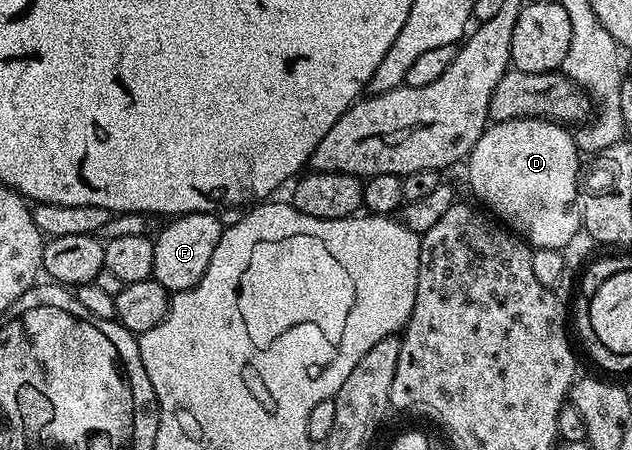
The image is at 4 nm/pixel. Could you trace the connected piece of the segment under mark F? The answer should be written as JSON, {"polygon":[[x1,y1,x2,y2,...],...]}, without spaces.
{"polygon":[[189,212,187,216,175,216,159,230,158,236,153,237,154,253,152,254,152,270,154,271,153,279,160,282,160,286,164,286,166,291,173,294,175,292,183,292,192,286,196,286,196,282,200,282,200,278,204,278,204,270,208,270,208,262,212,262,212,254,216,250,216,242,220,242,223,221,218,221,219,217,213,212]]}

